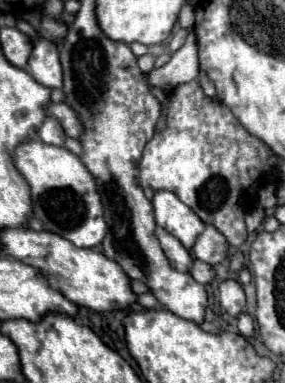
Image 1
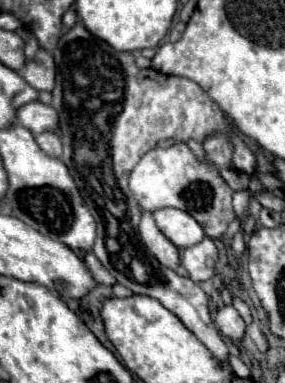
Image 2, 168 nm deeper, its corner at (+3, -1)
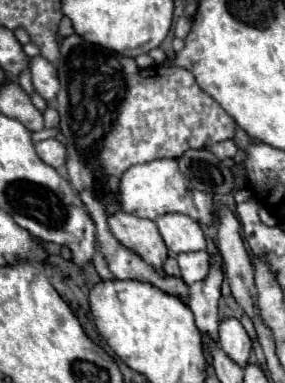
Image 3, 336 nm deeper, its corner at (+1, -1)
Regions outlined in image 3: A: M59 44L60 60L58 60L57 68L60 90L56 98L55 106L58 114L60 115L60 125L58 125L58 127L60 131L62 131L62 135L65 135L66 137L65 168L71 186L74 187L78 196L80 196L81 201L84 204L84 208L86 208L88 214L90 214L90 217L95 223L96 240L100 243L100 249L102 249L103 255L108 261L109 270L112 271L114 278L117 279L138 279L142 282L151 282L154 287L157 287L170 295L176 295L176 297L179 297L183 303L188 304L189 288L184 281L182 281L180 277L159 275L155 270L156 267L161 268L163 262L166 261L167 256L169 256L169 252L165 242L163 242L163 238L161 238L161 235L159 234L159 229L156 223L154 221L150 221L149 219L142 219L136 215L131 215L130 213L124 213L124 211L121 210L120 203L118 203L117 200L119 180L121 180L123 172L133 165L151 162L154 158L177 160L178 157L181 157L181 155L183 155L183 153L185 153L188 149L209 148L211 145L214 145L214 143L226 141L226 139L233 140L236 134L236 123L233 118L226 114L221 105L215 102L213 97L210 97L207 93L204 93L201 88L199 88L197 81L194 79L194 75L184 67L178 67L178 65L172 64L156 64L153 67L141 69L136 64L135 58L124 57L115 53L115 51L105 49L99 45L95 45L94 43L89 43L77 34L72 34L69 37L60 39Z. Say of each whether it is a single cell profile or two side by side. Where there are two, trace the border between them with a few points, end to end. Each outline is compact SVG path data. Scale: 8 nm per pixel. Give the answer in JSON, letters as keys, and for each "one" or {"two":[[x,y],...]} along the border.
{"A":{"two":[[120,210],[116,210],[107,216],[108,229],[122,244],[138,254],[154,268]]}}

